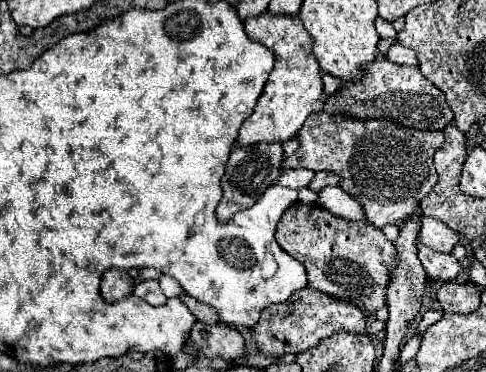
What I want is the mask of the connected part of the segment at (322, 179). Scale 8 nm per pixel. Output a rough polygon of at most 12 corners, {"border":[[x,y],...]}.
{"border":[[318,171],[308,187],[318,193],[328,185],[340,185],[340,177]]}

